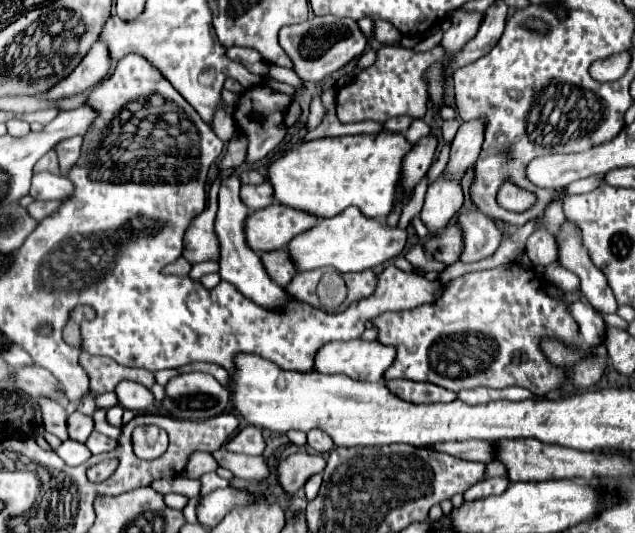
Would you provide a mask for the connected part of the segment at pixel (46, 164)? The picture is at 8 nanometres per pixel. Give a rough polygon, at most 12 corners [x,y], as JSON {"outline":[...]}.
{"outline":[[55,149],[35,163],[39,171],[59,173]]}

